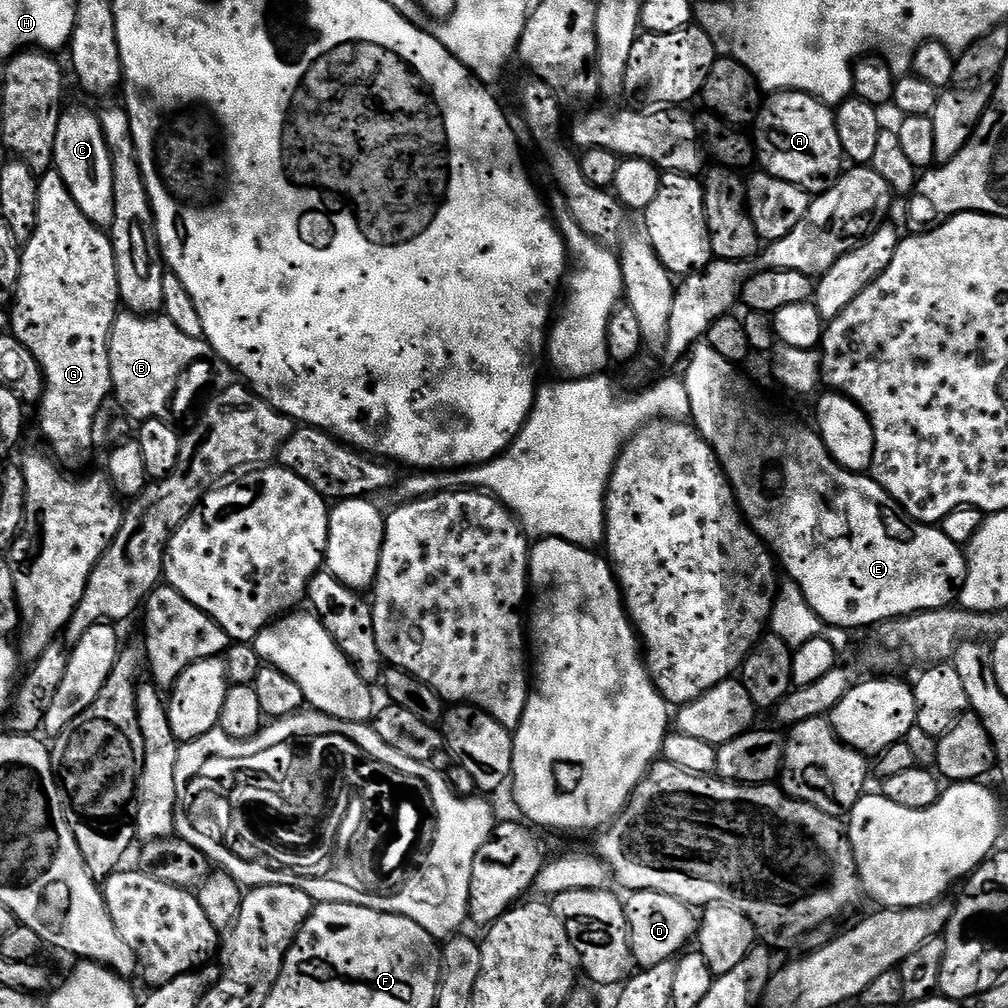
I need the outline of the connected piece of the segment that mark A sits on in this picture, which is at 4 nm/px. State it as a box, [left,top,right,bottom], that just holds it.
[754,90,846,193]

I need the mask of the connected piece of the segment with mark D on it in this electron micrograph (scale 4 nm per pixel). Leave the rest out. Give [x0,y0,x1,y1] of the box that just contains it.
[626,892,698,968]

